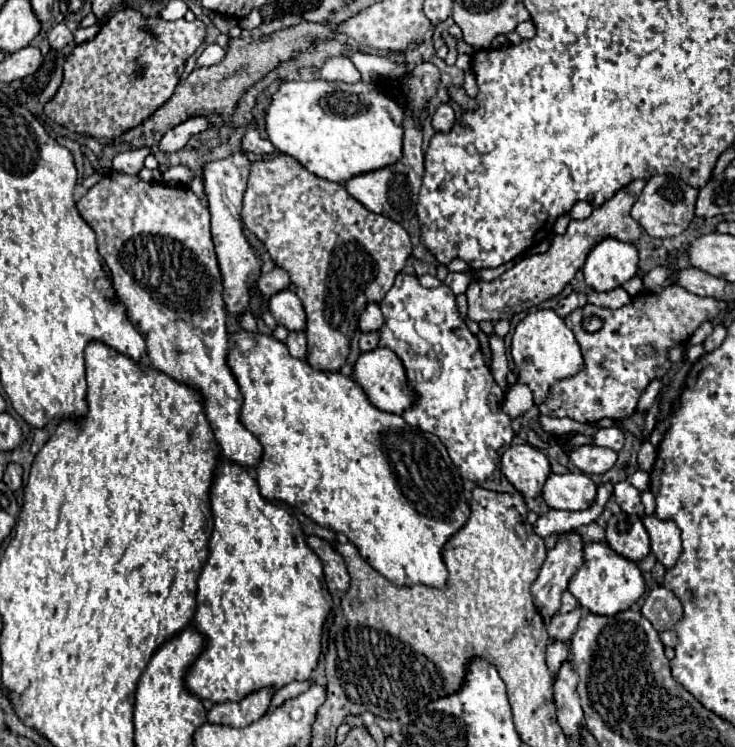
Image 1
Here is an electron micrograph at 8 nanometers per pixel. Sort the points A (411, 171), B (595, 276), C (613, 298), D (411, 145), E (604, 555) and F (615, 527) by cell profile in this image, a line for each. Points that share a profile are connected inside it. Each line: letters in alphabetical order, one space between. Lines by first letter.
A D
B
C
E
F

